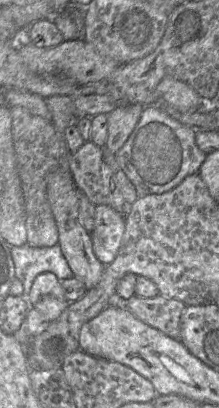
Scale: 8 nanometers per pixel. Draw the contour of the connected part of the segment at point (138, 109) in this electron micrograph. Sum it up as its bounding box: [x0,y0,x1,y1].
[105,105,145,153]

